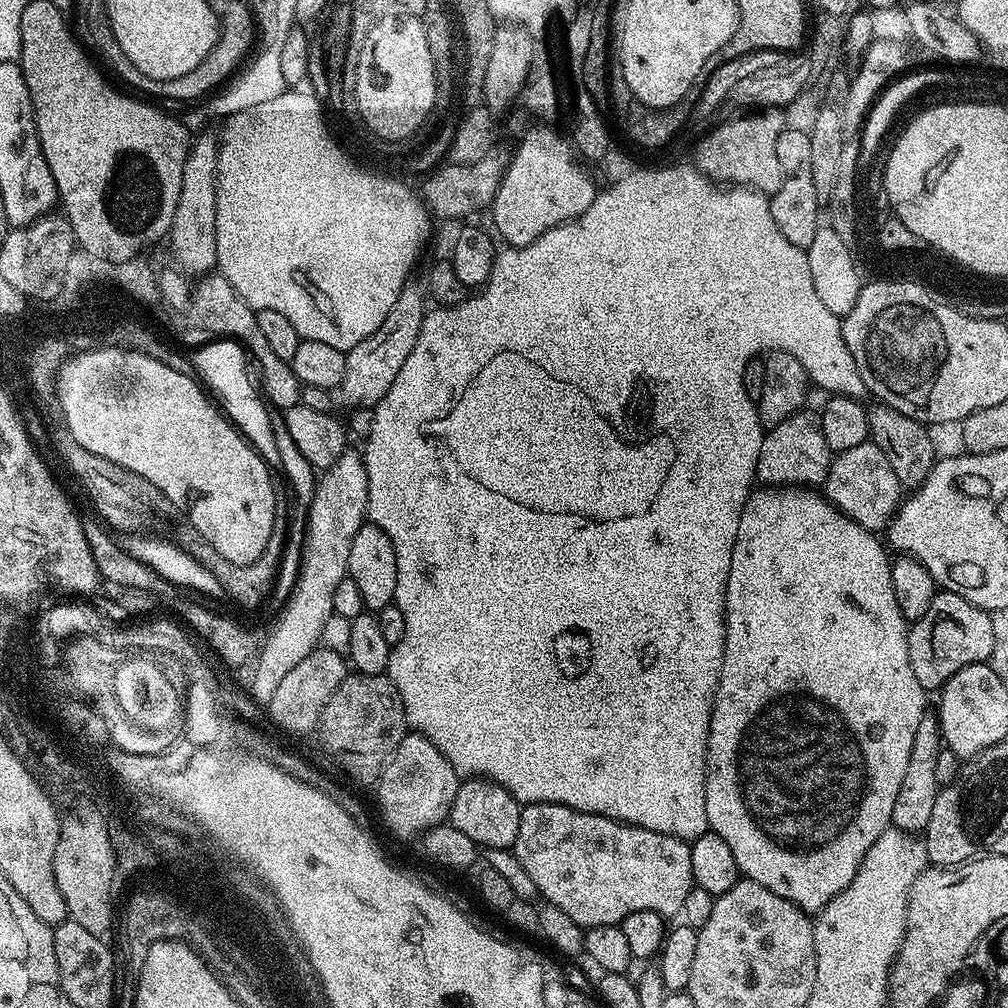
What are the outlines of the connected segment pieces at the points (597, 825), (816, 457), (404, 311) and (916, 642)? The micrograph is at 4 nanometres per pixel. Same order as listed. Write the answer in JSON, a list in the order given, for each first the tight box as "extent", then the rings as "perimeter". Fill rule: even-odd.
[{"extent":[514,802,694,930],"perimeter":[[[542,802],[525,804],[520,809],[518,838],[514,845],[518,862],[534,878],[534,886],[547,903],[564,911],[584,930],[603,924],[619,924],[630,914],[650,910],[665,918],[679,917],[686,894],[694,887],[689,841],[670,834],[622,824],[598,814],[586,814],[570,806]]]},{"extent":[756,408,834,486],"perimeter":[[[803,408],[765,433],[756,467],[757,481],[768,486],[820,486],[825,483],[833,459],[834,453],[826,445],[825,435],[822,434],[819,413],[810,411],[810,408]]]},{"extent":[340,280,426,408],"perimeter":[[[415,280],[407,282],[379,330],[370,339],[364,340],[345,353],[346,371],[340,394],[348,404],[347,407],[374,408],[389,392],[390,386],[397,380],[399,370],[402,370],[403,363],[417,346],[418,334],[426,315],[424,300],[426,301],[425,287]]]},{"extent":[908,591,994,690],"perimeter":[[[937,591],[934,602],[922,618],[911,621],[908,629],[908,657],[914,678],[926,690],[939,690],[951,676],[971,664],[982,664],[994,650],[994,627],[991,615],[953,592]]]}]

